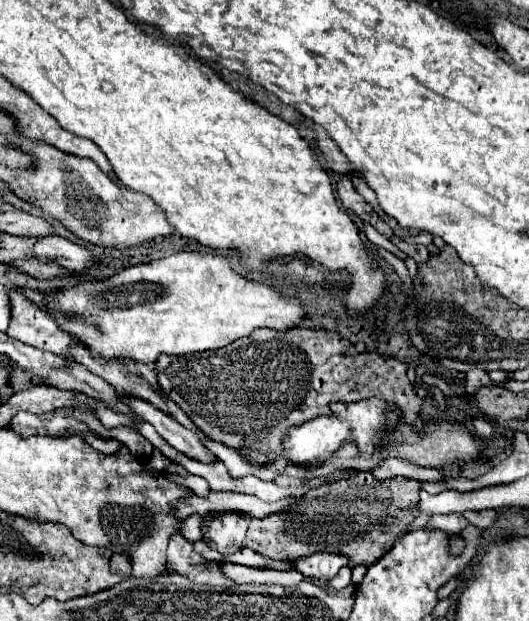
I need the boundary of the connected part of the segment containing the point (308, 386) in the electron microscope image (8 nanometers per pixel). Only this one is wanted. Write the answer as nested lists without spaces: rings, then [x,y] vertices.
[[[256,329],[248,337],[240,337],[234,343],[204,353],[192,353],[184,357],[160,355],[156,361],[158,381],[162,391],[188,413],[188,417],[214,441],[220,441],[228,447],[240,447],[242,441],[262,445],[262,451],[272,451],[280,447],[284,439],[284,431],[292,425],[302,425],[308,419],[328,415],[330,403],[352,403],[378,397],[396,403],[400,407],[400,415],[390,413],[388,423],[394,425],[398,419],[408,423],[416,423],[420,415],[420,407],[424,403],[422,397],[412,389],[410,379],[406,377],[406,365],[394,357],[388,361],[376,353],[356,353],[354,345],[332,331],[322,329],[286,329],[286,331],[270,331]]]

